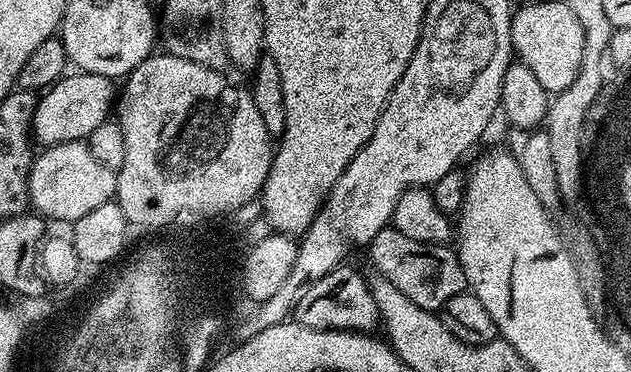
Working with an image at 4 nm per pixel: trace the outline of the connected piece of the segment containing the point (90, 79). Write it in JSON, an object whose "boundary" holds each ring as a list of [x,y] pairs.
{"boundary":[[[70,72],[40,94],[33,116],[31,136],[41,147],[62,145],[65,141],[84,142],[89,139],[85,137],[91,136],[108,117],[110,120],[114,105],[115,85],[112,80],[103,75]]]}

